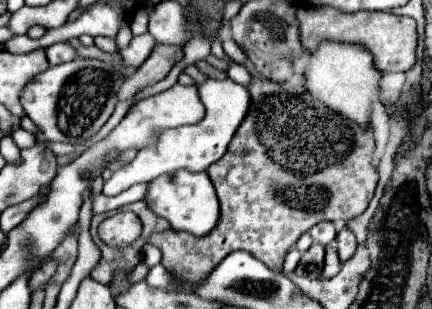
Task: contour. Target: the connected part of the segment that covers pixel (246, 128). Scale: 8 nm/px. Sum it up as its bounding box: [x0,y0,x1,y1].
[150,77,378,287]

